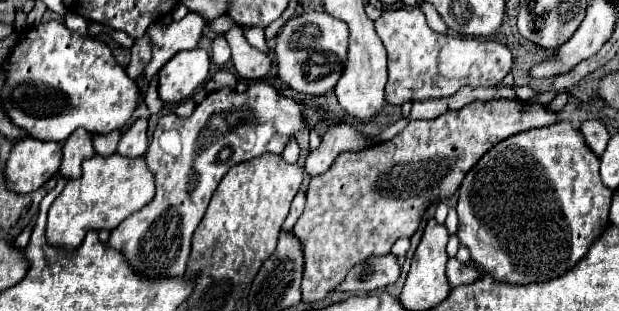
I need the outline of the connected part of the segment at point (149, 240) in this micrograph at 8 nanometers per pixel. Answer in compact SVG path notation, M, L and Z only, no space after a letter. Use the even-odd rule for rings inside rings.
M257 82L251 84L243 94L231 90L231 88L221 88L217 92L211 92L189 118L179 118L175 114L167 114L159 120L153 140L145 152L145 162L147 168L153 172L155 178L155 196L153 200L143 206L139 212L131 214L125 218L109 238L109 246L123 252L133 270L147 274L147 276L181 276L185 272L189 252L191 252L191 236L201 222L207 204L211 200L211 194L215 192L217 184L221 178L227 174L227 170L239 162L257 158L265 152L281 154L285 144L289 142L291 136L307 122L317 122L321 114L317 110L303 110L299 102L293 98L281 96L271 84L267 82Z

